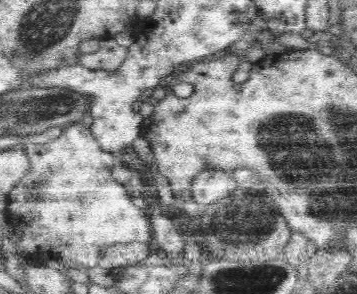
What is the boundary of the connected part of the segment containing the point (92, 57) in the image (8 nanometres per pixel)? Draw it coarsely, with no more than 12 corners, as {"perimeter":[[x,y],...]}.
{"perimeter":[[115,39],[100,41],[80,65],[115,74],[127,58],[127,47]]}

